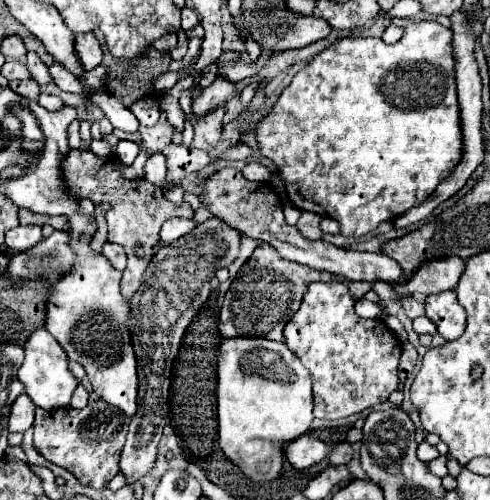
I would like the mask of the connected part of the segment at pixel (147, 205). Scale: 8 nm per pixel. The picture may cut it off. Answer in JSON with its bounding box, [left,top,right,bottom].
[65,150,193,298]

